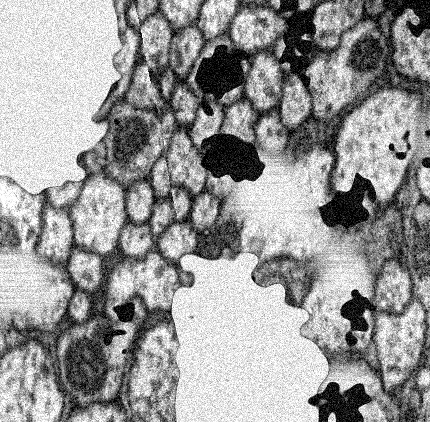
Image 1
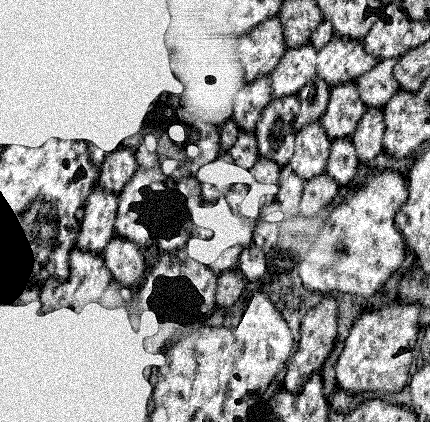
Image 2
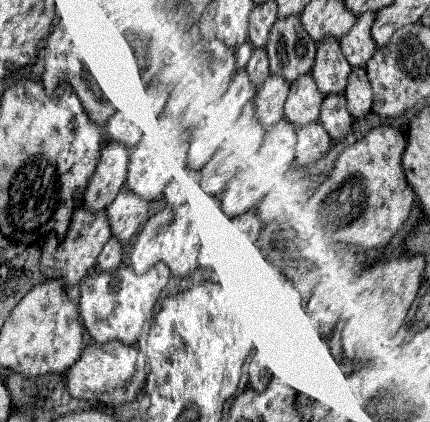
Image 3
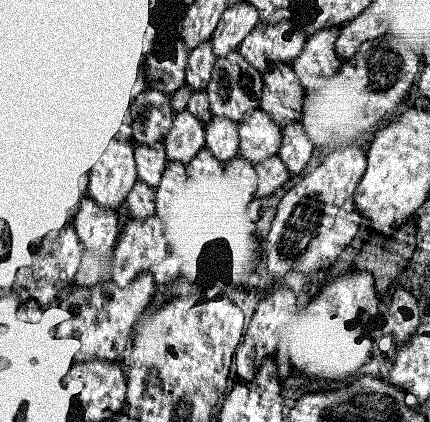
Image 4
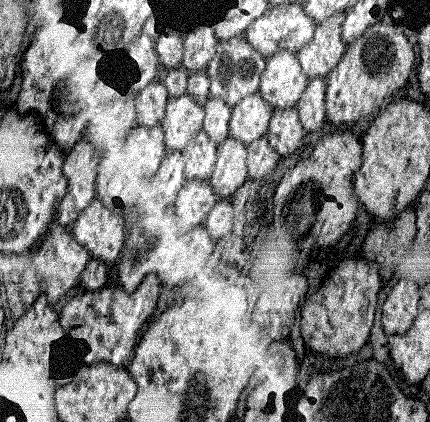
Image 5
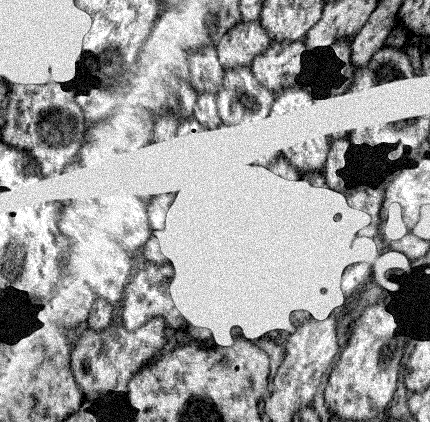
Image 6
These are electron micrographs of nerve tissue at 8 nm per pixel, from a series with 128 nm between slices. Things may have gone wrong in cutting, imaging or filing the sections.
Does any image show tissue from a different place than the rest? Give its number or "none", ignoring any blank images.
none

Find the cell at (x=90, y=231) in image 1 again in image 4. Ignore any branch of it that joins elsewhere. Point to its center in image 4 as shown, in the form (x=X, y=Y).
(x=113, y=167)

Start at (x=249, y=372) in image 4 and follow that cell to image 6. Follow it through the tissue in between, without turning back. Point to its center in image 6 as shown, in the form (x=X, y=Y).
(x=312, y=346)

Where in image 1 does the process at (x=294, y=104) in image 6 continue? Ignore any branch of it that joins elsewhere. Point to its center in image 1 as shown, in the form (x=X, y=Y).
(x=262, y=89)

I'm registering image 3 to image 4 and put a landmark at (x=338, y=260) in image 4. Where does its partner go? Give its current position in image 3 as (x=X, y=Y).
(x=397, y=232)

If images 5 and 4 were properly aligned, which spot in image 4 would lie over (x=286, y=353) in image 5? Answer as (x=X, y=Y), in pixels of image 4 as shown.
(x=273, y=364)

